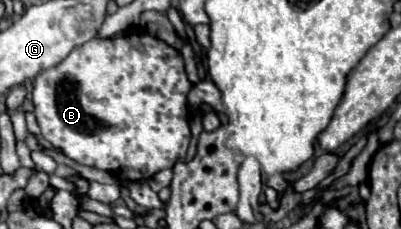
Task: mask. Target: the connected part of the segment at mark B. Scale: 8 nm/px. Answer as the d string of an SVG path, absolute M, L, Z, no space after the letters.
M138 28L138 32L126 32L116 38L94 36L86 44L76 46L62 62L38 74L32 90L34 116L44 140L74 162L112 172L120 180L140 182L186 158L190 144L186 96L190 88L180 52Z

